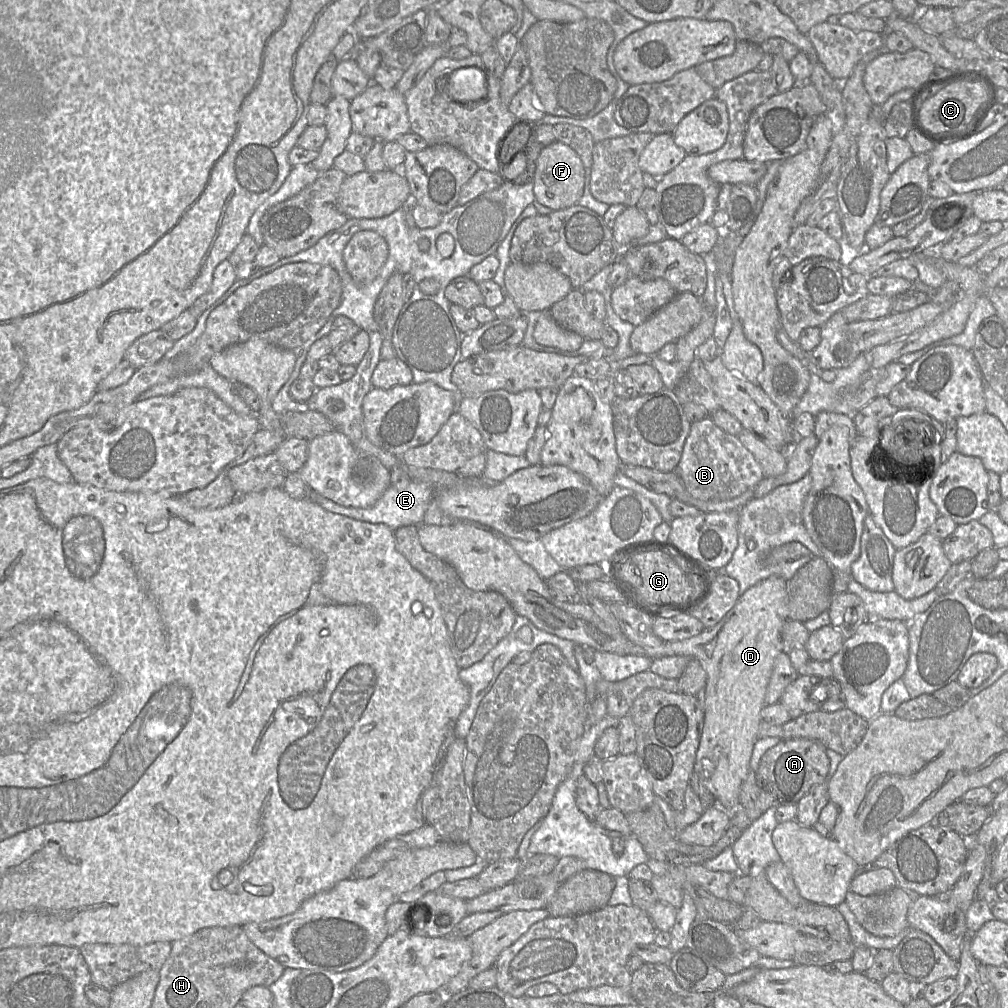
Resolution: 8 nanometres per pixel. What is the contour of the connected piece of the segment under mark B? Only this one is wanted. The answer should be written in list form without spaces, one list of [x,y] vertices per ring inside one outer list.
[[[709,416],[691,424],[682,456],[674,472],[681,478],[690,495],[701,500],[735,498],[748,489],[754,489],[764,478],[760,464],[738,437],[717,427]]]

